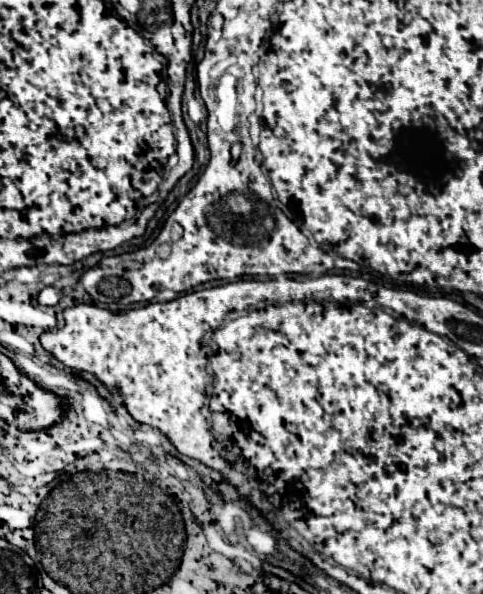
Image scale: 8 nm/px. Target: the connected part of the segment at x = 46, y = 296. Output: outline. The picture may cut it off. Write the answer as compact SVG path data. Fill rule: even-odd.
M45 287L39 295L39 303L41 305L57 305L61 299L61 293L57 293L53 287Z

